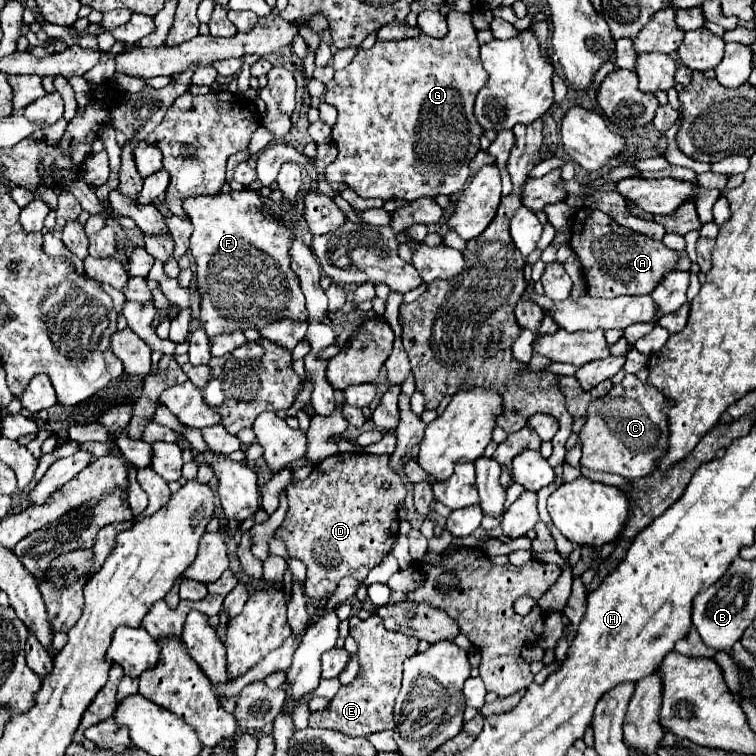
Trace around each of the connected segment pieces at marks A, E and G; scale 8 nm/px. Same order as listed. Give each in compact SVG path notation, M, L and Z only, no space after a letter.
M582 207L576 211L574 215L574 223L572 223L572 251L578 255L580 263L582 263L582 273L584 273L584 281L586 281L586 291L592 297L620 297L624 293L628 295L650 295L654 291L654 287L662 281L662 277L674 269L676 261L678 261L678 253L668 249L662 241L654 241L646 235L640 233L632 233L630 229L618 225L614 219L610 219L606 213L596 211L596 209L588 209Z
M350 617L350 637L358 643L358 659L360 659L360 673L354 683L340 687L334 695L326 711L310 715L310 727L334 729L350 737L368 737L370 733L394 729L392 707L394 699L400 691L402 681L402 663L406 657L416 655L418 639L408 637L402 633L386 631L380 617L368 617L360 621L358 617Z
M450 11L450 33L444 39L432 39L428 35L418 35L412 39L400 39L400 41L376 41L374 47L370 49L360 49L358 55L352 59L348 67L342 71L334 73L334 79L326 85L326 103L334 105L338 111L336 125L332 127L332 145L338 149L338 157L332 165L326 167L326 181L328 183L346 183L350 189L354 189L360 197L378 197L378 199L404 199L404 201L414 201L420 197L436 197L436 195L454 195L460 193L470 177L468 163L474 159L474 155L480 151L480 137L482 137L482 127L474 119L474 99L478 91L484 87L488 81L488 73L484 73L484 67L480 63L480 45L476 41L476 29L472 25L470 13L456 13Z

